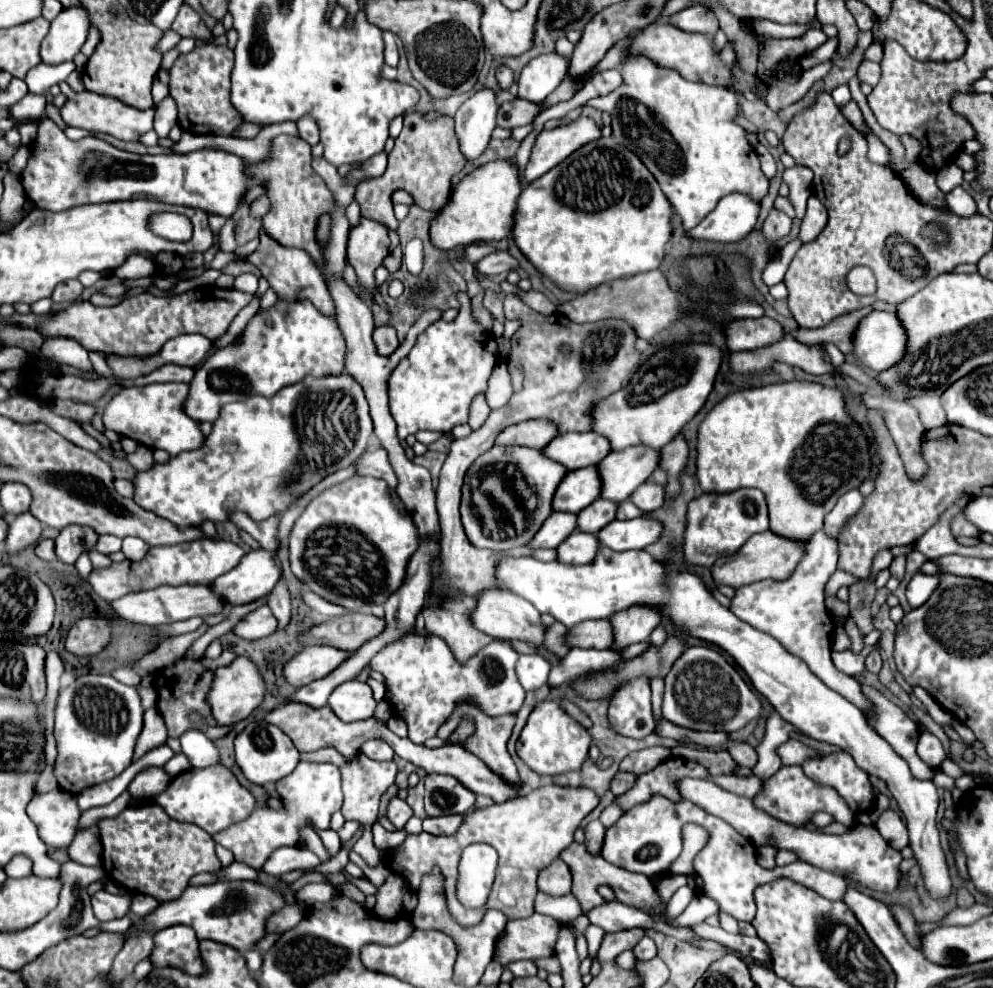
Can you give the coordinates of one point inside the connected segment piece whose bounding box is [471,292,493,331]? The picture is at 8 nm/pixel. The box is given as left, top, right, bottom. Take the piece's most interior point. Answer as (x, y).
(480, 313)

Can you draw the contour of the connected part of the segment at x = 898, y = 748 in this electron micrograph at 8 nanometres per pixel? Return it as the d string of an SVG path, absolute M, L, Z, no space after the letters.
M862 686L864 698L870 702L872 712L866 714L866 722L876 730L878 736L882 736L892 750L908 762L910 772L918 780L930 780L934 770L920 760L916 754L916 742L918 742L918 724L908 718L906 712L902 712L892 700L888 700L882 692Z

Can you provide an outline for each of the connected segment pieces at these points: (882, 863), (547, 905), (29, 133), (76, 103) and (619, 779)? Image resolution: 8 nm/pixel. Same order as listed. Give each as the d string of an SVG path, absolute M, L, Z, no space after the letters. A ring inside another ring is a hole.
M684 778L682 782L678 782L678 788L680 788L680 794L682 794L684 800L696 802L706 812L726 820L736 832L740 832L744 838L748 838L756 846L774 842L778 848L794 850L800 856L800 860L804 860L804 862L820 866L822 870L828 870L828 872L836 872L844 878L850 878L850 880L854 880L862 886L874 888L874 890L892 892L898 886L898 880L900 880L898 866L902 862L902 856L900 856L898 850L892 850L884 842L884 838L880 836L880 832L876 828L866 828L862 824L856 824L854 830L848 832L848 834L830 836L830 834L824 834L824 832L818 832L818 830L794 828L790 824L776 822L772 816L764 814L762 810L756 810L756 806L752 806L750 798L728 792L728 790L708 782L708 780Z
M538 891L535 897L534 910L553 917L560 924L569 924L583 913L572 893L562 897L552 897Z
M28 122L28 124L24 124L24 126L18 128L24 146L30 146L30 144L36 140L36 128L38 128L38 126L36 126L34 122Z
M66 81L59 84L62 94L66 96L64 108L60 108L60 114L68 126L92 130L92 132L104 132L120 140L138 140L140 134L152 130L154 110L132 110L130 106L124 106L116 98L108 98L94 92L74 92Z
M618 772L618 774L614 776L614 780L612 780L610 790L612 790L616 796L622 796L624 792L628 792L628 790L634 786L636 778L638 778L638 776L632 774L632 772Z

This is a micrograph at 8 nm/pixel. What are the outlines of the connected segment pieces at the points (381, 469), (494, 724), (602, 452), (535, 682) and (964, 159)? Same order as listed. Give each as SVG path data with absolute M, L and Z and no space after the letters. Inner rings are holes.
M376 448L376 450L366 450L362 454L362 458L358 460L358 474L364 476L374 476L384 480L392 490L396 490L398 486L398 478L392 470L392 466L388 464L388 456L384 448Z
M460 704L456 710L454 710L454 714L452 714L452 718L438 730L438 738L442 738L442 740L448 740L452 734L454 734L454 730L458 728L458 724L462 722L462 718L472 718L474 720L474 732L472 732L472 736L468 736L460 746L462 748L466 748L468 752L472 752L474 756L478 756L494 774L498 774L504 782L508 782L510 786L514 786L514 788L522 788L524 786L524 782L520 780L520 776L518 776L518 770L516 770L516 764L514 764L514 760L510 758L510 754L508 754L508 750L506 750L506 742L508 742L508 738L510 738L510 734L512 734L512 726L514 726L514 720L516 720L516 716L512 716L512 714L506 714L506 716L500 716L500 718L488 718L486 714L480 714L480 710L476 710L474 706L468 706L468 704Z
M566 432L556 436L550 442L550 446L544 448L544 454L568 466L570 470L594 466L596 462L606 458L608 452L610 452L608 438L596 432Z
M520 656L516 662L516 676L524 690L536 690L548 682L550 664L542 656Z
M961 150L955 160L955 164L962 169L964 172L972 171L975 169L976 160L972 155L967 154L963 150Z

